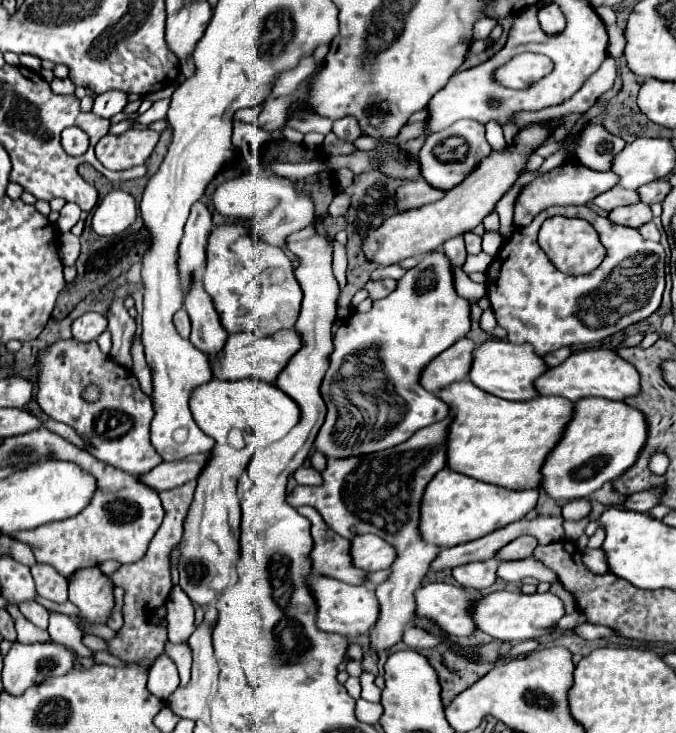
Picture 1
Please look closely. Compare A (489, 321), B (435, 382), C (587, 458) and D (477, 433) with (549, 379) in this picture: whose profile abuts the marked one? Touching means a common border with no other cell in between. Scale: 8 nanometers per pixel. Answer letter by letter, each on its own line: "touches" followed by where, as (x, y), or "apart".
A: apart
B: apart
C: touches (599, 396)
D: touches (556, 395)

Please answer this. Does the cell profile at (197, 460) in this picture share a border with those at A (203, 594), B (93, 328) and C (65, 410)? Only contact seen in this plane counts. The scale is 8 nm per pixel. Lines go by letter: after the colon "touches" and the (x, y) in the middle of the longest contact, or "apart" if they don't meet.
A: touches (203, 466)
B: apart
C: touches (151, 468)

